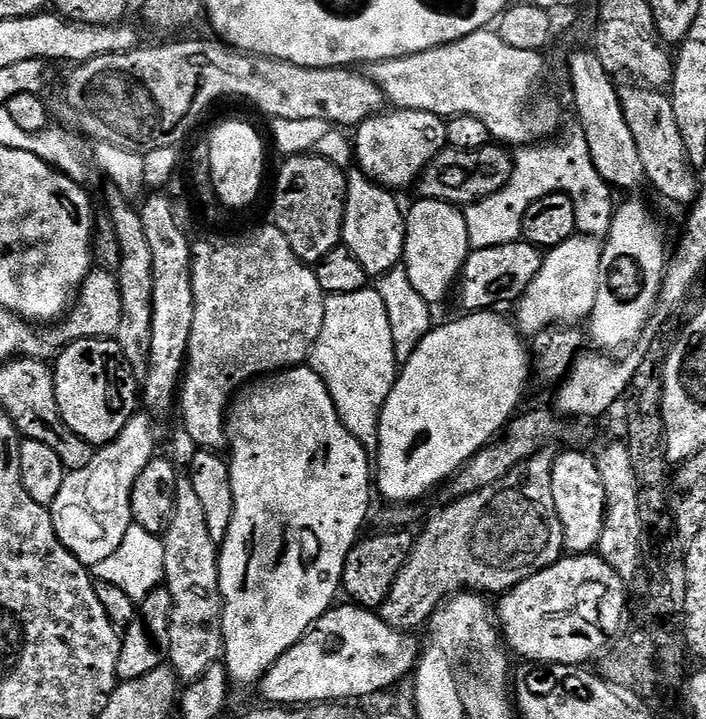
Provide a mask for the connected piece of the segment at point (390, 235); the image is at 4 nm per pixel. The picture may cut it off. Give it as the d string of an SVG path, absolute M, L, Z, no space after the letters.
M358 168L345 177L343 234L341 241L362 264L369 277L380 278L403 261L407 219L395 196L383 185L370 180Z

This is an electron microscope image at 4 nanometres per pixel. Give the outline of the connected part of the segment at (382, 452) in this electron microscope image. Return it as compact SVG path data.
M496 310L469 312L461 315L461 320L452 320L441 328L433 327L409 360L402 364L376 428L378 450L374 453L374 484L388 499L385 501L408 506L416 502L412 500L420 500L427 492L439 489L517 415L516 407L523 402L524 391L528 388L530 352L521 333L498 313Z

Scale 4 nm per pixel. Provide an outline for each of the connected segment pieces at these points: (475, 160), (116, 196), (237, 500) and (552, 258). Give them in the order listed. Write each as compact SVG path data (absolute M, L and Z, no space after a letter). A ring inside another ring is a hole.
M492 142L478 150L445 147L421 172L418 181L419 195L426 200L441 200L457 206L467 206L486 199L502 190L512 173L513 157L507 156L503 150L505 151L503 147Z
M109 189L108 192L108 219L112 223L112 231L118 236L120 250L116 277L119 293L122 294L122 317L114 339L122 348L132 372L140 380L148 372L150 326L153 324L153 262L139 211L135 207L130 208L131 203L116 189Z
M297 366L285 368L281 371L257 378L233 399L226 417L226 448L232 451L228 460L230 482L234 494L234 514L230 518L230 530L226 530L226 538L219 545L220 557L220 598L224 601L224 655L223 667L227 668L229 677L240 684L259 685L264 676L290 650L300 641L307 632L312 631L316 624L327 614L328 609L337 603L336 591L339 593L344 578L344 567L348 556L358 543L361 535L360 527L368 516L368 484L370 488L370 456L364 447L348 432L348 427L340 421L338 410L334 406L332 396L328 393L326 382L311 366Z
M577 234L557 248L547 249L538 274L534 274L534 280L526 286L515 305L514 324L525 337L531 338L553 324L572 326L580 322L576 320L587 321L591 317L596 309L598 282L602 279L600 244L599 239Z

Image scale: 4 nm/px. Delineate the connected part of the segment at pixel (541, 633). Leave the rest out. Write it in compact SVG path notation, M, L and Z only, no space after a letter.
M568 554L554 561L546 570L534 574L499 597L498 624L504 643L513 653L537 660L541 666L549 664L587 665L595 661L600 644L604 644L608 632L616 632L616 620L620 620L620 607L629 593L624 590L626 580L618 575L599 554Z

